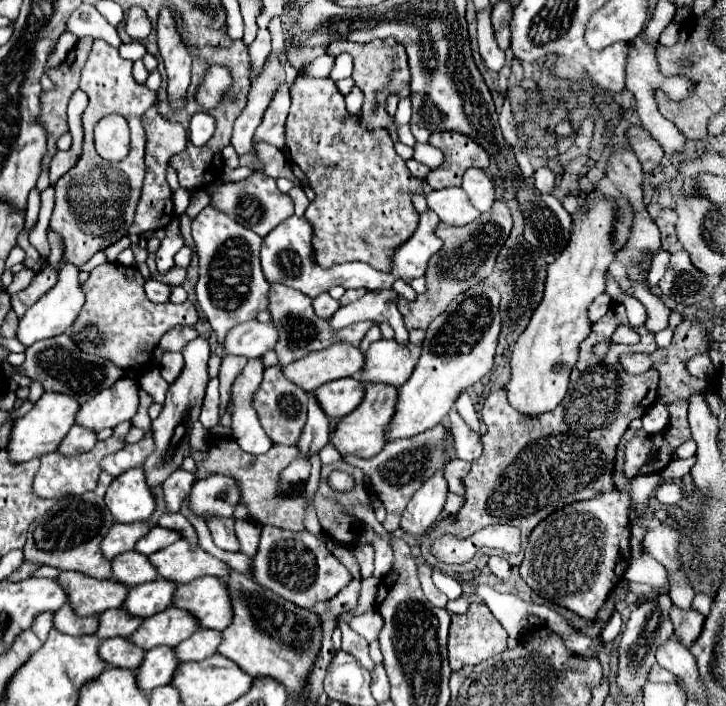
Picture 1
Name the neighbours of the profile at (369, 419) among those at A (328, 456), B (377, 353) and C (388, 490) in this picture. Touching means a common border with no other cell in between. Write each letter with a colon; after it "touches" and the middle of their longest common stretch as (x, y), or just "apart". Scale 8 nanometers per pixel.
A: touches (336, 448)
B: touches (383, 382)
C: touches (366, 458)

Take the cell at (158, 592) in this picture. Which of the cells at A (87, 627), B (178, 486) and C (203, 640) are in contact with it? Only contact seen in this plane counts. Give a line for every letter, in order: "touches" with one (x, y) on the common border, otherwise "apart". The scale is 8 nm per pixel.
A: apart
B: apart
C: apart

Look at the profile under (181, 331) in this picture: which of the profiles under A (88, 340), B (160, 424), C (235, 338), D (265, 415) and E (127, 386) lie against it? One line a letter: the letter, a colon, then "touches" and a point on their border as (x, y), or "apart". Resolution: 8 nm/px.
A: touches (169, 329)
B: touches (187, 342)
C: apart
D: apart
E: apart

